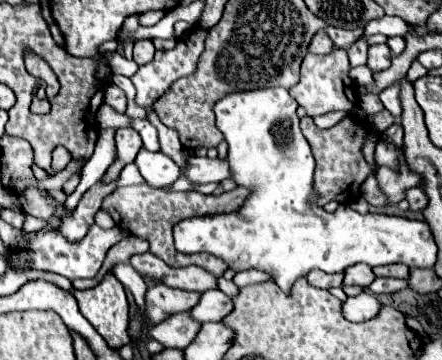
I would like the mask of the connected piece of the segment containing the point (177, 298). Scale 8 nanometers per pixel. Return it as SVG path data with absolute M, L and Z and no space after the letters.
M153 284L149 286L145 294L145 318L149 324L159 324L165 318L177 314L177 312L187 312L197 304L199 292L187 292L179 288L169 288L165 284Z

